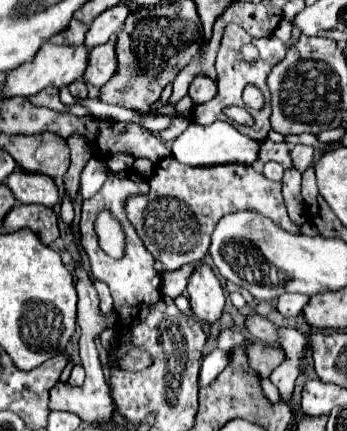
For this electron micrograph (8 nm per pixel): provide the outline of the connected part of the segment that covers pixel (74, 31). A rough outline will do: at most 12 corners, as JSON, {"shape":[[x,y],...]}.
{"shape":[[72,18],[64,32],[52,36],[52,44],[82,46],[88,26]]}

